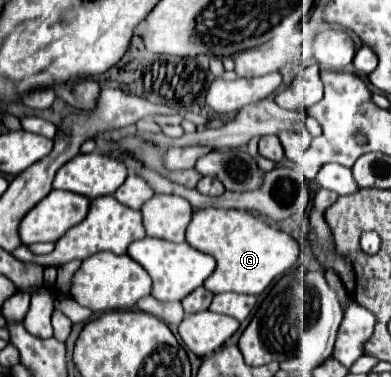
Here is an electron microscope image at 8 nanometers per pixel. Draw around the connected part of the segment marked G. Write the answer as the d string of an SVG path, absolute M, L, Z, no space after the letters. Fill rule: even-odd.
M200 209L186 229L186 241L216 259L214 273L204 281L212 293L234 291L260 295L276 277L282 277L298 261L298 243L284 231L278 231L248 211Z

